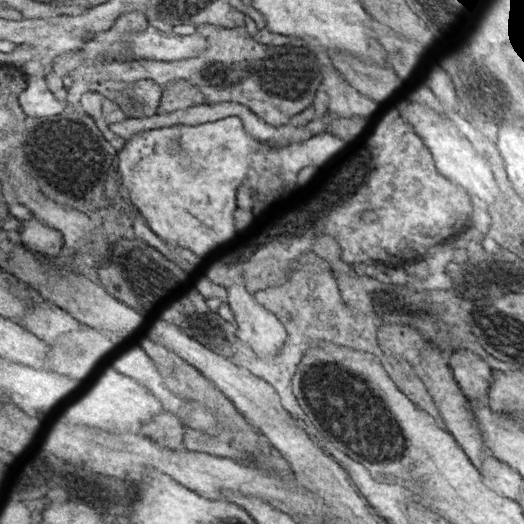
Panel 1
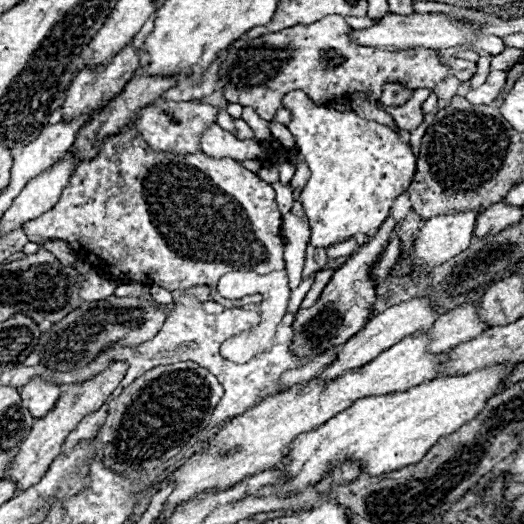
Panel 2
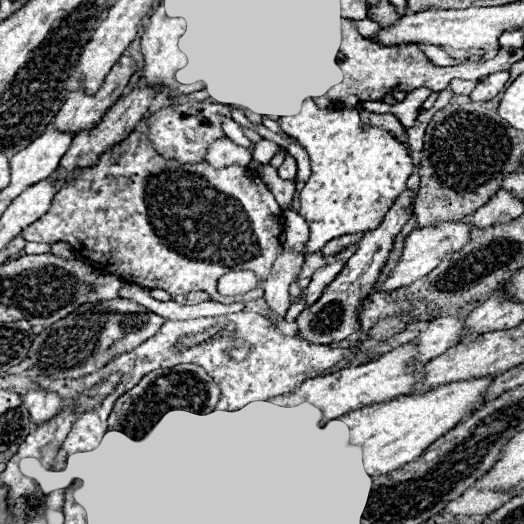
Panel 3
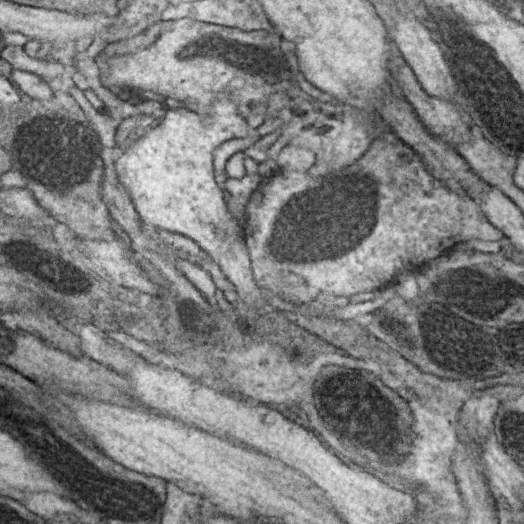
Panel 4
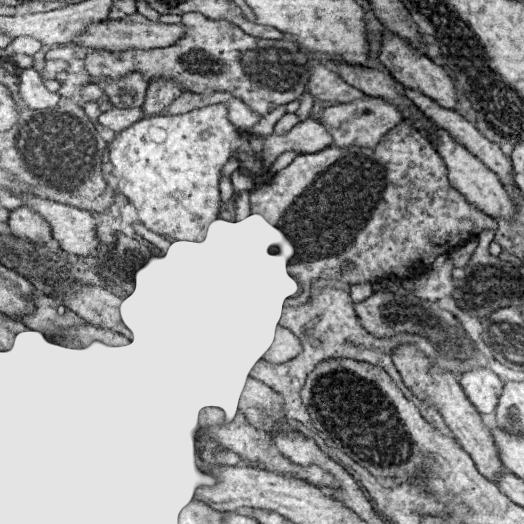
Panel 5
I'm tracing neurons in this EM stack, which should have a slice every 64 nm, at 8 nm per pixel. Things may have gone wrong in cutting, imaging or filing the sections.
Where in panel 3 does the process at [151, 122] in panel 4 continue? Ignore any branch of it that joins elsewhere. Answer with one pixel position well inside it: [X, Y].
[388, 122]

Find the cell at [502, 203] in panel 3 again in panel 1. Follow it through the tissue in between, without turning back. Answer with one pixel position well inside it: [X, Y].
[42, 240]

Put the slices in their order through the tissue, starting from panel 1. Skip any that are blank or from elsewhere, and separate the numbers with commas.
1, 5, 2, 3, 4

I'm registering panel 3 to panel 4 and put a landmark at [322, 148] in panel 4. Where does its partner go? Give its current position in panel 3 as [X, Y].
[201, 148]

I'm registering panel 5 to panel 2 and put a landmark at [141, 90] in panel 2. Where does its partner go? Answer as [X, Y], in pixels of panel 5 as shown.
[382, 90]

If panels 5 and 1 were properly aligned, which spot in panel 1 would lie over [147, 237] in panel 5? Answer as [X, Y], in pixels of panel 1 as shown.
[160, 249]

